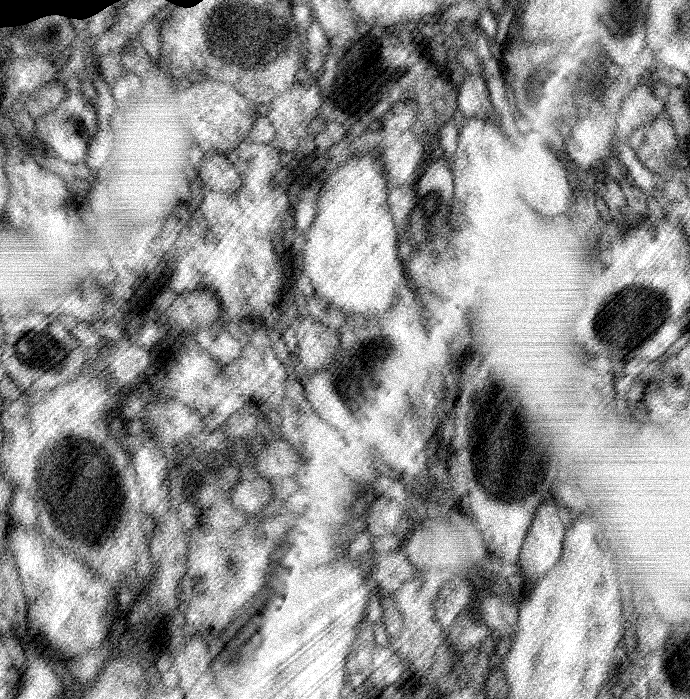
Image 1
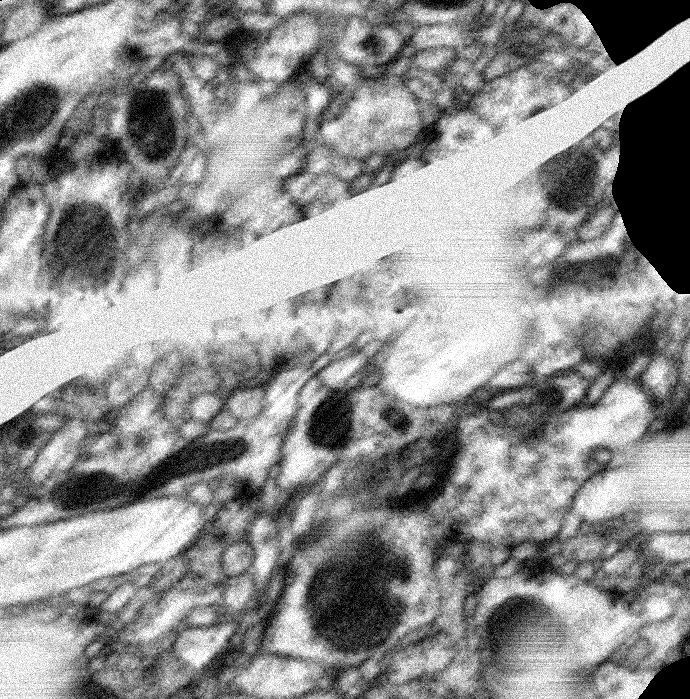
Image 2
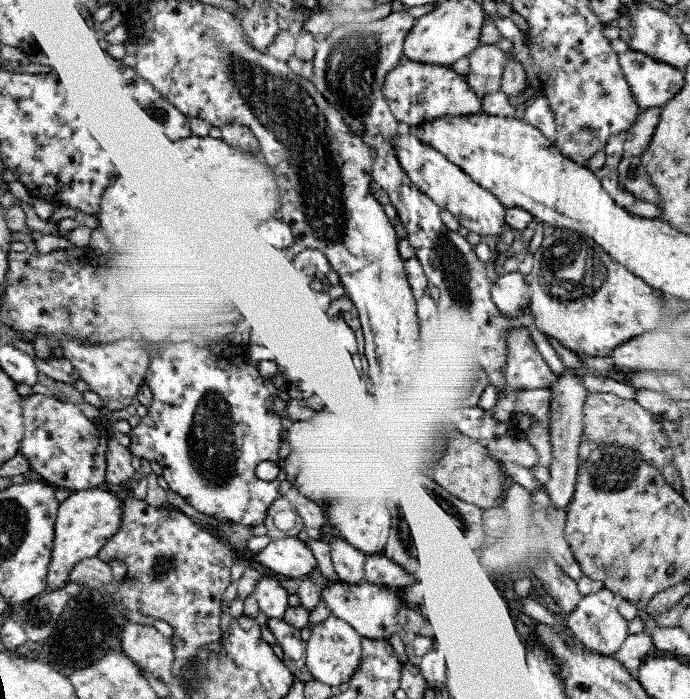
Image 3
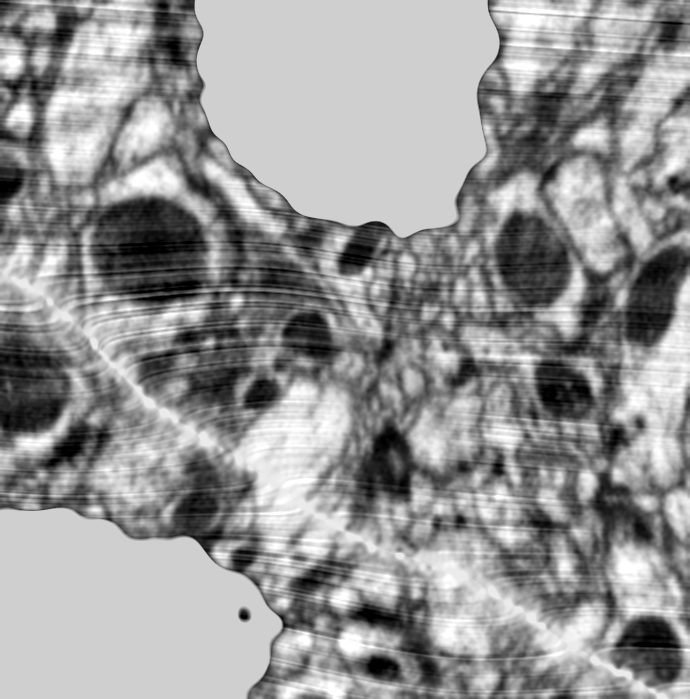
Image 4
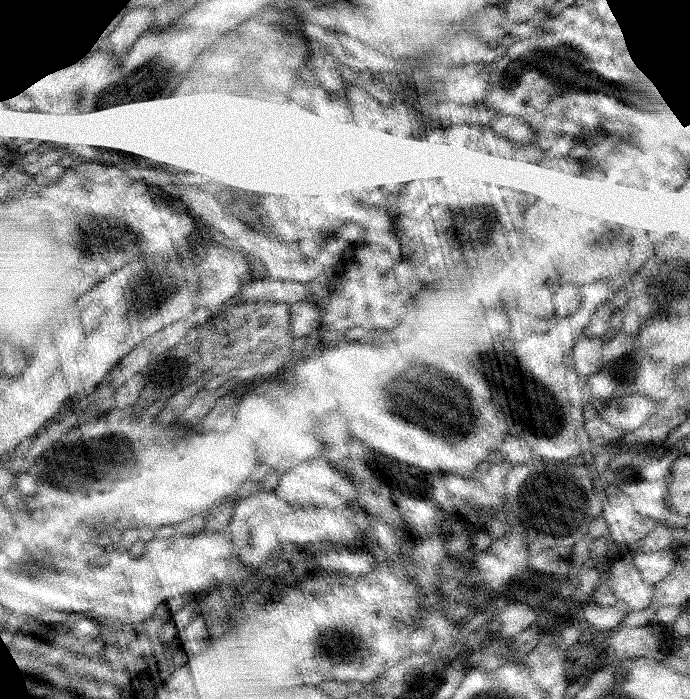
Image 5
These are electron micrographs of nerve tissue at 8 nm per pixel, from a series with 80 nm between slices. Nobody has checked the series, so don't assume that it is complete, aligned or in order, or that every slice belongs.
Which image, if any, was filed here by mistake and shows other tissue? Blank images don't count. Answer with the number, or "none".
3

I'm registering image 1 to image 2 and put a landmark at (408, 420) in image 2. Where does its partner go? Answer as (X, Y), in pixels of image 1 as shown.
(400, 333)

